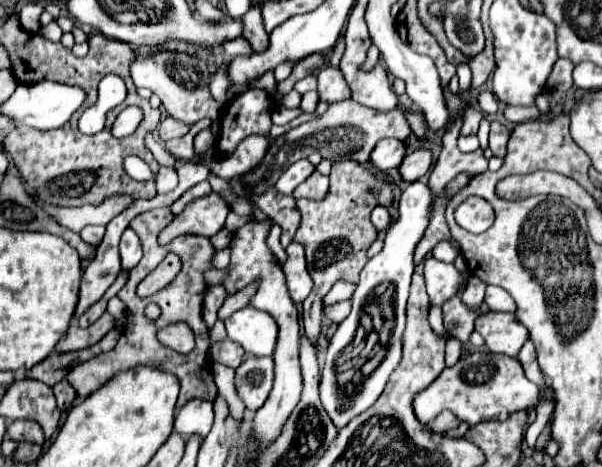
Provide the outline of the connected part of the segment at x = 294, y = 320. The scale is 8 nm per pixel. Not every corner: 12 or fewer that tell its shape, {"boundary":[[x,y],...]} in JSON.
{"boundary":[[273,221],[229,243],[227,295],[257,281],[255,309],[279,325],[275,381],[253,417],[269,445],[301,397],[299,313],[265,239]]}

